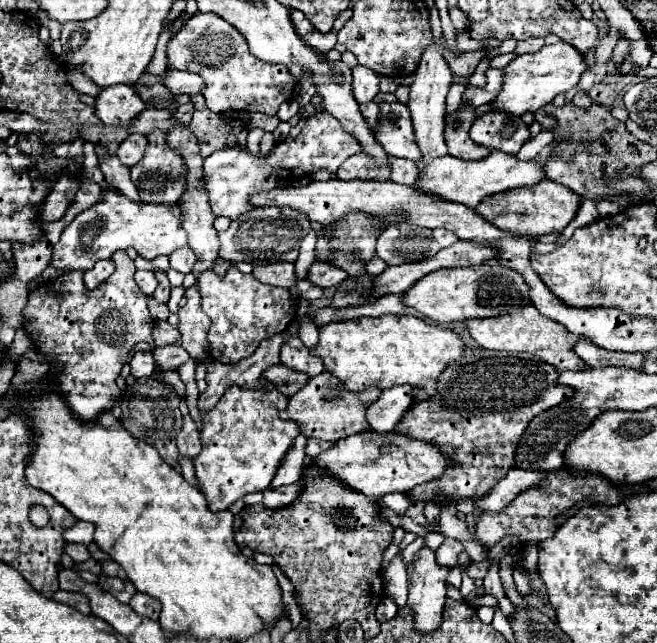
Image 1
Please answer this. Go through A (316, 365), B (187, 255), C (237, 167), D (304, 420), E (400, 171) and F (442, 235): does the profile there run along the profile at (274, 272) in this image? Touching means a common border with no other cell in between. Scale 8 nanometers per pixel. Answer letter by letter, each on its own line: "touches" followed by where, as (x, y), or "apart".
A: apart
B: apart
C: apart
D: apart
E: apart
F: apart

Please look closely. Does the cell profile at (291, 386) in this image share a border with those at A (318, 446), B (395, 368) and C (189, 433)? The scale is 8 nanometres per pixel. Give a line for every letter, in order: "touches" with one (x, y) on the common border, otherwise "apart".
A: apart
B: apart
C: apart

